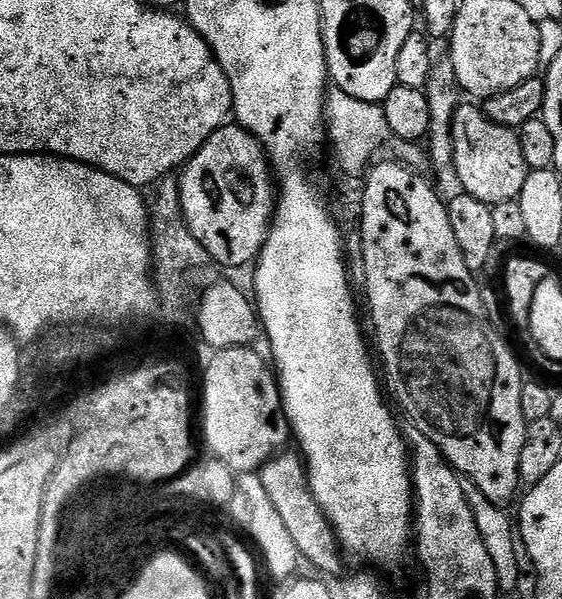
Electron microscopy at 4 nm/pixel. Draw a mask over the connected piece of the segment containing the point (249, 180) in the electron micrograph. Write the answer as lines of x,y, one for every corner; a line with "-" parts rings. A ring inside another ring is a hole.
225,124
182,167
177,178
183,219
193,232
197,244
205,248
208,259
219,266
235,270
238,266
250,267
263,251
267,232
271,225
277,190
273,185
273,167
267,160
262,144
238,124

